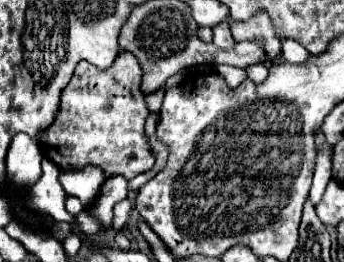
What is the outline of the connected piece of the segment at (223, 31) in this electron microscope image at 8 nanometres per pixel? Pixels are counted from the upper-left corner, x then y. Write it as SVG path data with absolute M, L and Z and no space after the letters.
M220 23L218 27L214 27L214 45L222 47L222 49L234 47L234 39L232 39L228 23Z

